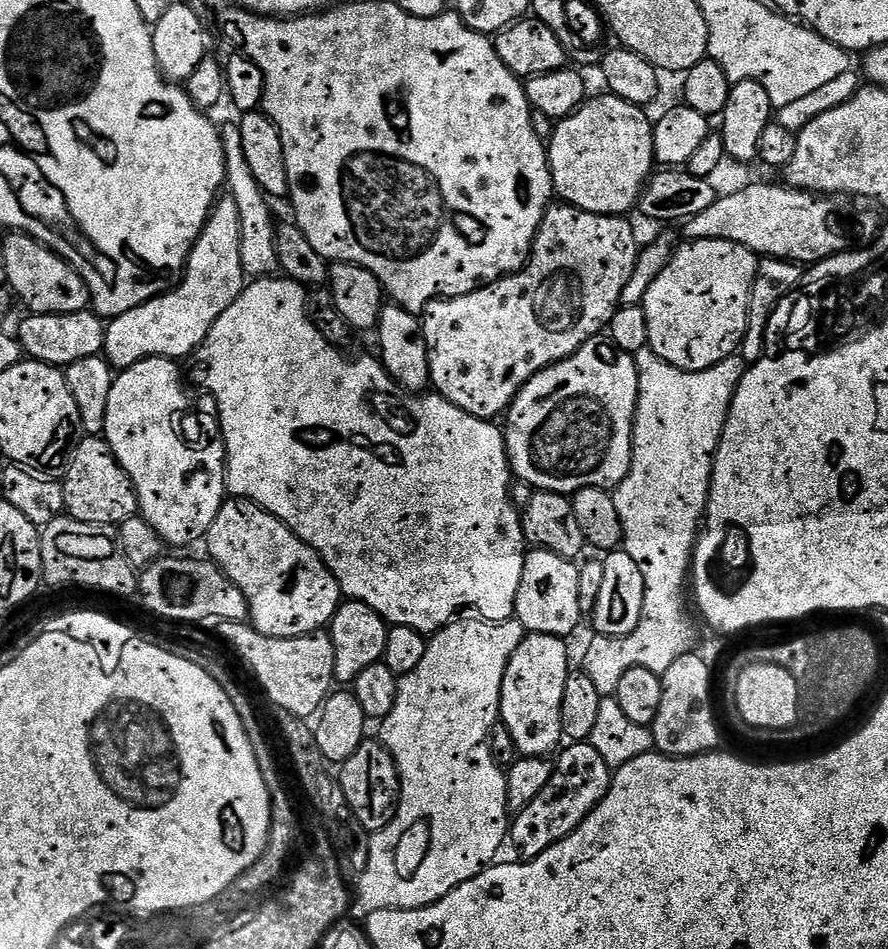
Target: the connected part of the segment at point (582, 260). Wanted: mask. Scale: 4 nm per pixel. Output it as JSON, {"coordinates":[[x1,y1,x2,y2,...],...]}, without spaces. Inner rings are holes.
{"coordinates":[[557,203,555,206,549,207,548,213,545,214,542,226,536,235,536,241,532,243,532,254,528,257,527,264,519,272,514,272,510,276,505,276,503,280,487,284,485,288,479,288,477,292,471,292,465,296,431,300,422,313,424,337,430,354,431,387,439,396,446,398,454,406,466,410,466,414,474,414,483,420,495,421,497,418,503,417,512,407,512,401,516,399,516,395,531,376,537,376,544,368,549,368,550,365,565,360,567,356,574,355,587,340,597,339,603,333,600,331,603,328,605,331,611,325,616,316,616,309,621,307,622,292,626,290,626,282,630,282,630,274,634,274,634,266,640,257,641,245,636,244,636,232,632,229,630,221,631,219,623,216,590,214,586,210,574,208,570,204]]}

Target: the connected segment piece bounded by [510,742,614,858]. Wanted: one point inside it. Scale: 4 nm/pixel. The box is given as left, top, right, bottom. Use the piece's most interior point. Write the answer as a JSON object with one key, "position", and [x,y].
{"position":[580,781]}

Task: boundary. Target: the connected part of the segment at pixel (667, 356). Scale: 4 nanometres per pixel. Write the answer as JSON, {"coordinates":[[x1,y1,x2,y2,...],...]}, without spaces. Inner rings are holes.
{"coordinates":[[694,240,681,243,662,274,654,278,654,286,646,292,642,307,650,326,648,347,670,366,687,372,705,372,718,366,718,362,737,355,748,329,748,307,759,268,756,253,734,242]]}

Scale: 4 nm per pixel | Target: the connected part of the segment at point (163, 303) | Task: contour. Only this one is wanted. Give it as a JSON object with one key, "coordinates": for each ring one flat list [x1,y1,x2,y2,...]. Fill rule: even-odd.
{"coordinates":[[230,198,217,199,208,224,188,255,184,279,171,292,156,296,150,302,107,321,102,353,104,359,113,369,123,370,155,356,180,362,183,356,191,352,193,355,226,306,234,303,246,286,241,246,238,206]]}

